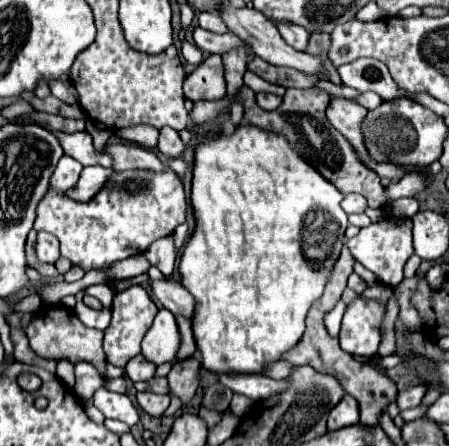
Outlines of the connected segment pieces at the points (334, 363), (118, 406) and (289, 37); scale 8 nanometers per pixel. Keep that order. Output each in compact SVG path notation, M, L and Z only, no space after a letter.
M343 246L341 254L339 254L339 258L337 258L337 262L335 262L335 266L333 266L333 272L331 272L331 278L329 278L329 282L327 282L327 288L323 290L319 302L315 302L315 304L311 306L309 314L307 314L307 328L305 328L303 338L299 340L299 346L295 346L295 350L283 354L281 360L287 360L287 362L291 362L291 364L295 364L295 366L309 364L309 366L313 366L313 368L319 370L319 372L325 372L325 374L335 376L335 378L339 380L339 384L343 386L343 390L345 390L347 394L351 394L351 396L359 402L361 424L365 424L365 426L377 426L379 414L397 398L397 388L395 388L393 380L391 380L383 370L375 368L371 362L361 364L361 362L357 362L351 354L347 354L345 350L341 350L339 340L333 338L333 336L329 336L329 332L325 330L325 324L323 324L325 312L329 312L329 310L337 304L337 300L341 298L341 294L343 294L343 290L345 290L345 286L347 286L347 278L349 278L349 274L353 272L353 264L355 264L355 260L353 260L349 248Z
M99 388L93 396L93 404L105 414L105 418L121 420L129 426L137 424L139 420L137 408L125 394L115 394L115 392L109 392L107 388Z
M275 22L281 38L293 46L295 50L305 50L307 48L307 40L309 40L309 32L303 30L303 26L295 26L289 22Z

